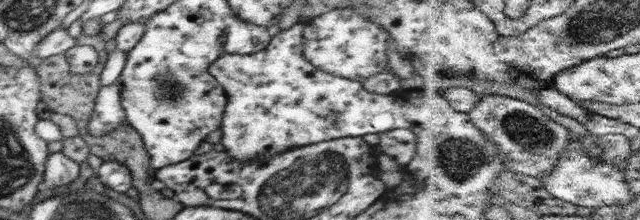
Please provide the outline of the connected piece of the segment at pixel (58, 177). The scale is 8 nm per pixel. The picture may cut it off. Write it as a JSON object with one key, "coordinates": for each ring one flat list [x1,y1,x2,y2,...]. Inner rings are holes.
{"coordinates":[[62,151,47,157,43,175,46,189,64,187,64,185,76,181,78,175,80,175,79,162,66,157]]}

